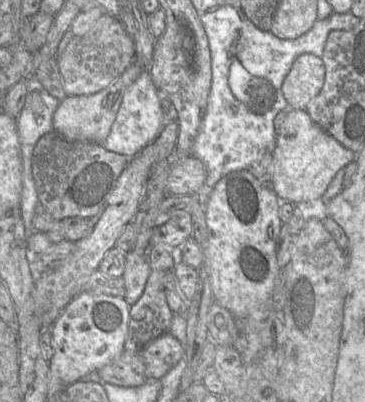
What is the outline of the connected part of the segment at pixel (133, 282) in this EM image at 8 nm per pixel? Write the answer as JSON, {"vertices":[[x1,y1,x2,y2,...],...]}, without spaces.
{"vertices":[[133,250,126,254,125,270,122,275,125,281,124,299,132,306,142,296,148,277,150,265,147,255,140,255]]}

